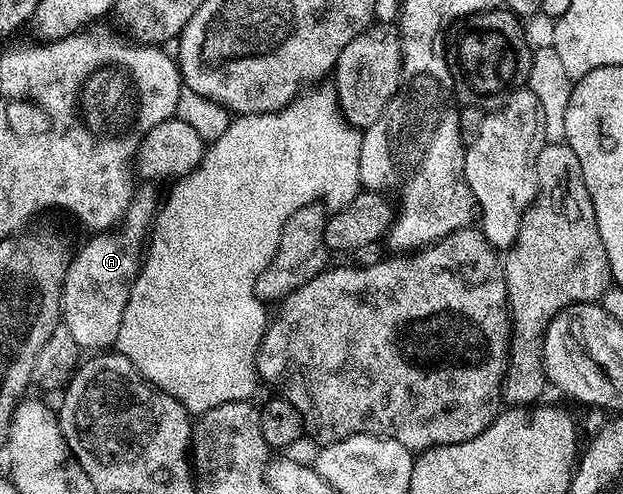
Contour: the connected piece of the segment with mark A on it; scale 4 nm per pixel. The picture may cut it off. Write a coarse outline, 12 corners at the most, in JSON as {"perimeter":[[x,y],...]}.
{"perimeter":[[159,207],[121,224],[73,253],[60,320],[79,349],[117,345]]}

